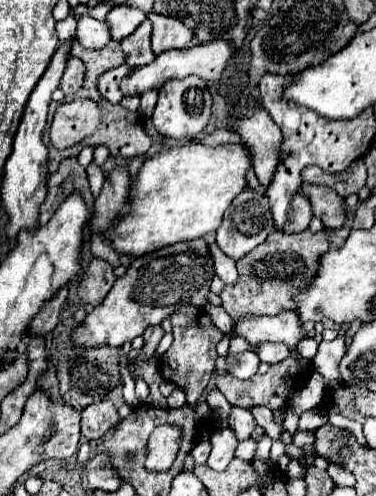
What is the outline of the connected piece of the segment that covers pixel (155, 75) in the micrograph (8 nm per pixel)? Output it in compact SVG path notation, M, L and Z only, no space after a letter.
M213 40L207 44L199 44L187 50L169 50L159 54L151 64L135 68L127 78L121 80L121 92L123 96L133 96L133 94L143 94L147 90L159 90L167 80L171 78L185 78L185 76L199 76L203 80L219 80L223 70L227 68L227 62L233 60L233 50L223 42L223 40Z

